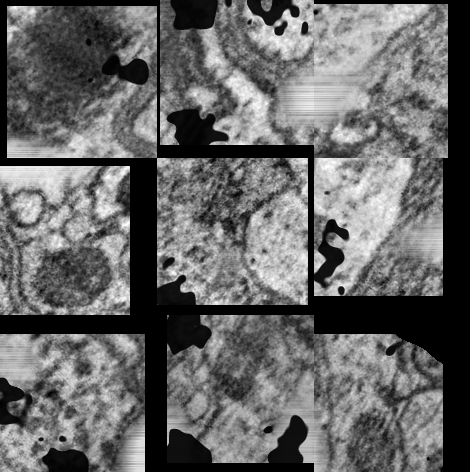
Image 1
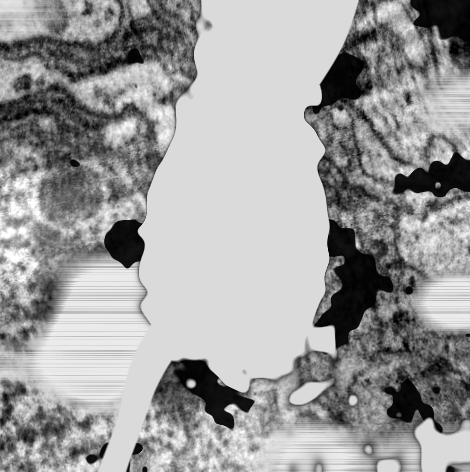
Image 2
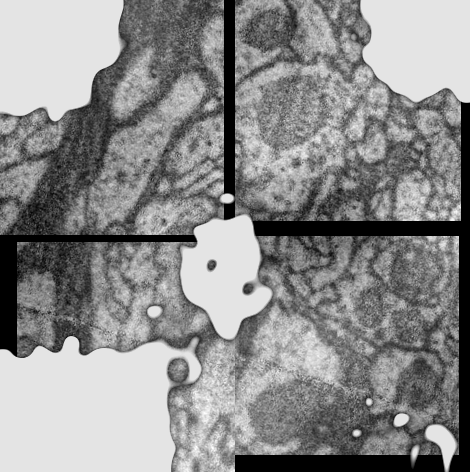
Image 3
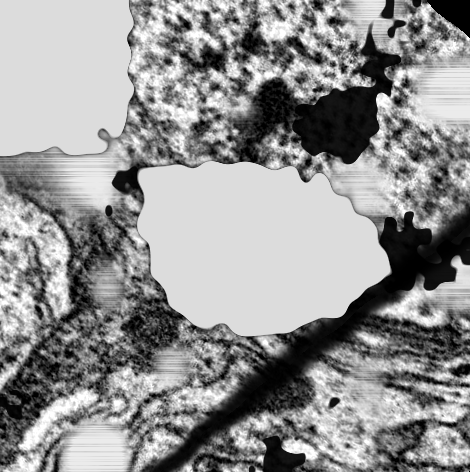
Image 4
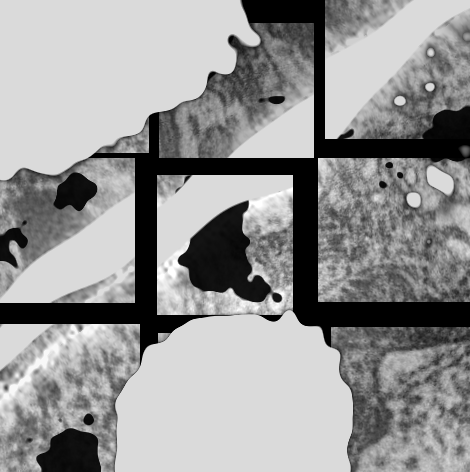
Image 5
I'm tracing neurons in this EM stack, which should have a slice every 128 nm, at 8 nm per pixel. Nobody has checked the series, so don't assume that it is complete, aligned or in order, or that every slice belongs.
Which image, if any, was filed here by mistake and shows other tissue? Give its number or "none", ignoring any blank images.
3

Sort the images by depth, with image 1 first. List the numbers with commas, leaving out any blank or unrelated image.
1, 2, 5, 4

